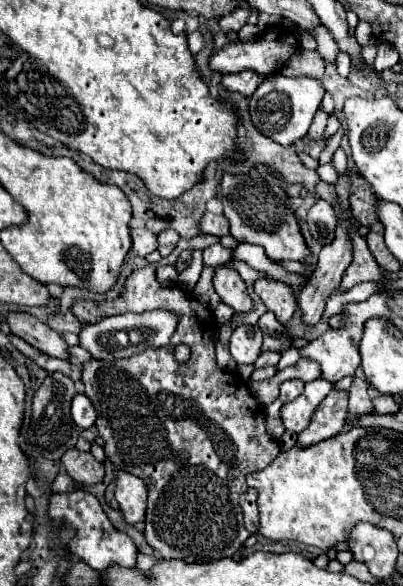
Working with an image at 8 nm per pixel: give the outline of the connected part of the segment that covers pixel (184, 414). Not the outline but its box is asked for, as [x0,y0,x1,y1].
[72,266,280,562]

